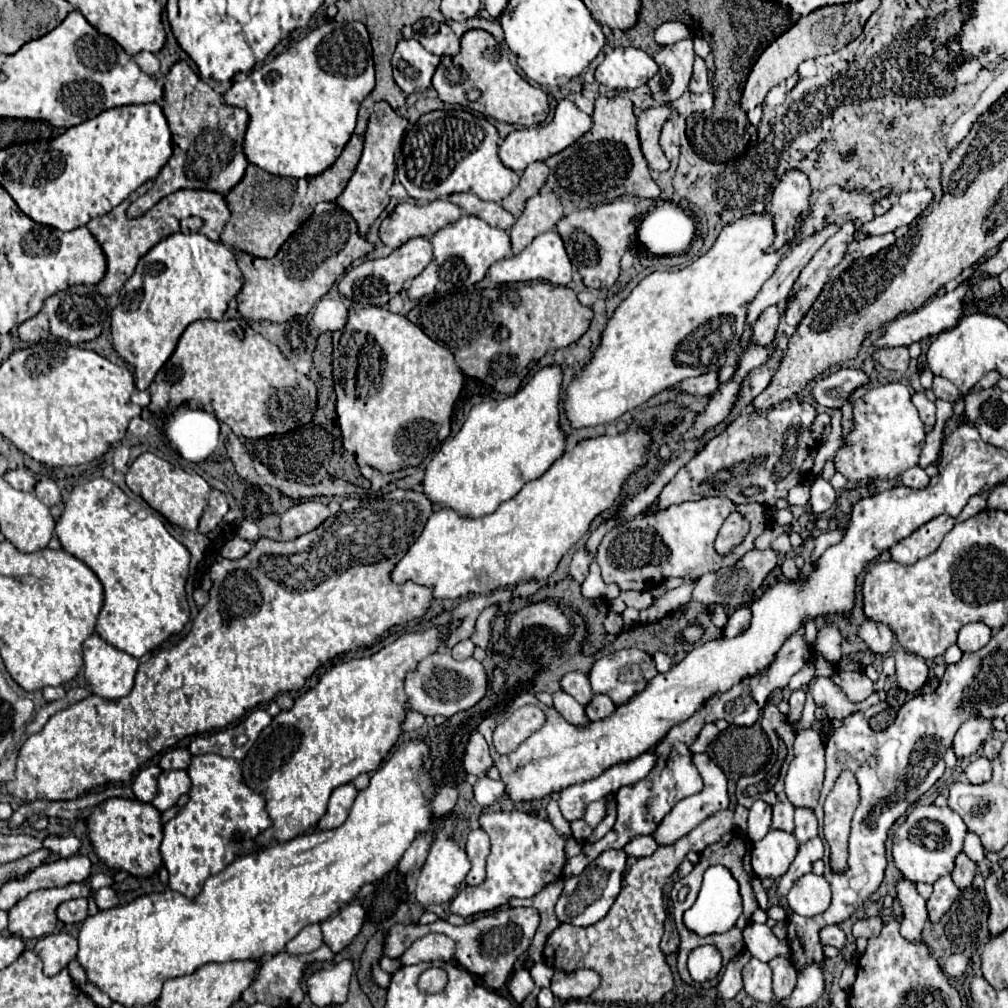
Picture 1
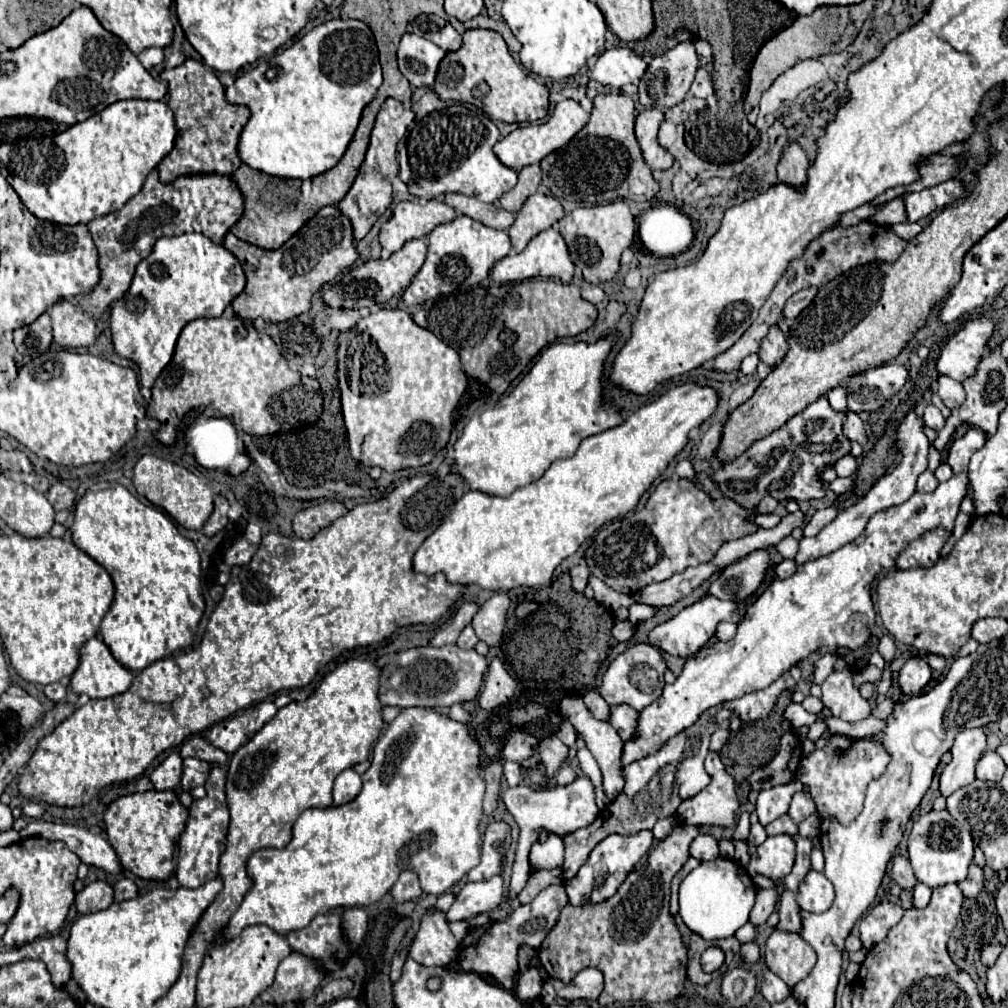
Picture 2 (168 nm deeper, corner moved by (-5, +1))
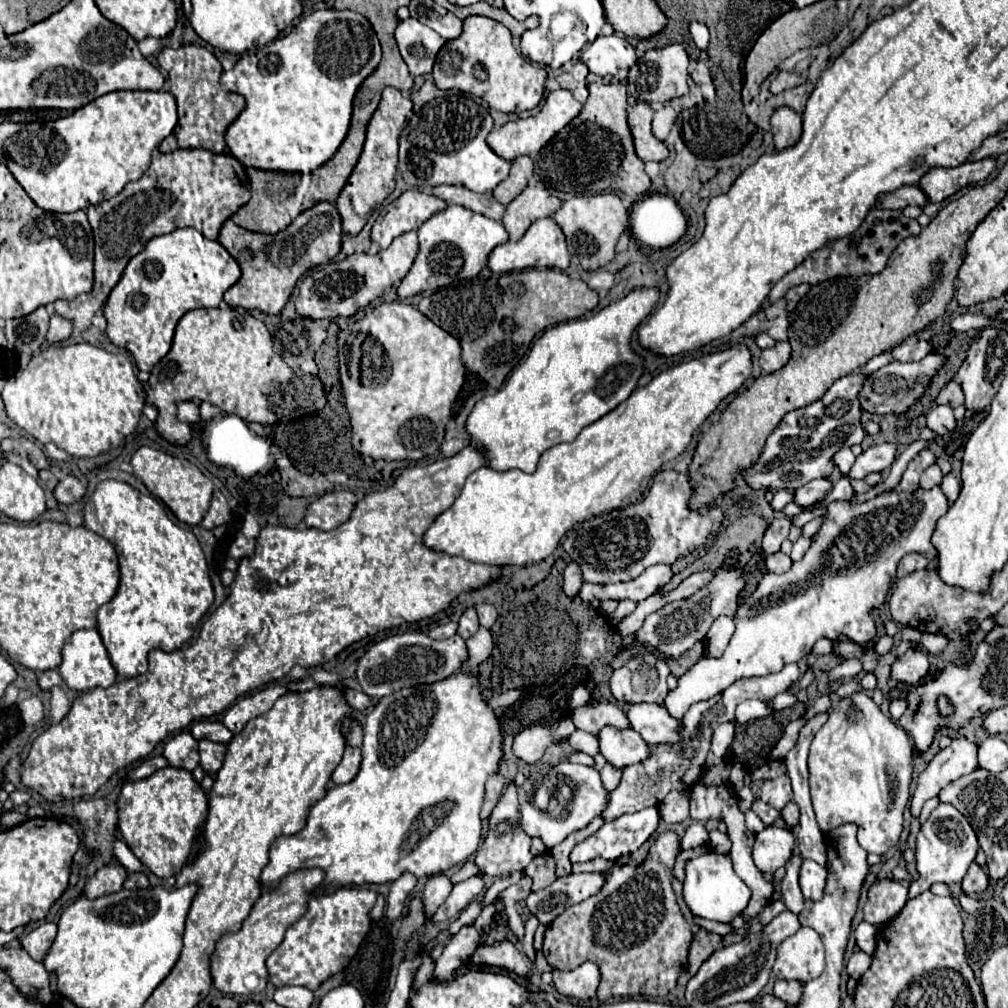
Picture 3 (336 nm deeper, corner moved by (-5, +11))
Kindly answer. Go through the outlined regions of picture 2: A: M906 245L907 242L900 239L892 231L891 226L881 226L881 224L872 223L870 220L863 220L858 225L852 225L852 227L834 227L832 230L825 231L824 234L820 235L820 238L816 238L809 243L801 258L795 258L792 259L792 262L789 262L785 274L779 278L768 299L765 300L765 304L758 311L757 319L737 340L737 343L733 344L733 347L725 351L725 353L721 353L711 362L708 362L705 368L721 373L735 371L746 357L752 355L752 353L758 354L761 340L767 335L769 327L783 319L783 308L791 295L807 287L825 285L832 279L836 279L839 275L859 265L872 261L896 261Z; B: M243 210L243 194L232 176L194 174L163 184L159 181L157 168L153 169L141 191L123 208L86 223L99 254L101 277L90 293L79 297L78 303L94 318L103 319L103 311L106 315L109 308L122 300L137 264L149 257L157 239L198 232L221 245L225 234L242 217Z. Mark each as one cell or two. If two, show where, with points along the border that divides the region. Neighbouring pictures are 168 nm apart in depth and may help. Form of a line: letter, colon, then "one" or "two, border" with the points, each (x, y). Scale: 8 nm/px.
A: one
B: one

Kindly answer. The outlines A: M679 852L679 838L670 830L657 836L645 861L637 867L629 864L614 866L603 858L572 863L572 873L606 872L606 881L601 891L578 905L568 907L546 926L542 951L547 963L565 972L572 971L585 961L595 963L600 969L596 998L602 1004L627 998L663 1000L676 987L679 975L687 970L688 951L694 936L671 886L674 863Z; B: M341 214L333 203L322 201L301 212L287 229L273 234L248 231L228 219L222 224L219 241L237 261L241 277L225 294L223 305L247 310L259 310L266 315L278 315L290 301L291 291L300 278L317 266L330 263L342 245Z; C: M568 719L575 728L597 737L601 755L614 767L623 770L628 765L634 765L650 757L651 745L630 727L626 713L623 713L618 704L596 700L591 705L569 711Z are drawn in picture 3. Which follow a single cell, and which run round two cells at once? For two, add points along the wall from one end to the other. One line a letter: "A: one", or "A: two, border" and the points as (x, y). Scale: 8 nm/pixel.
A: one
B: one
C: two, border (629, 727), (618, 728), (606, 725), (596, 736)

